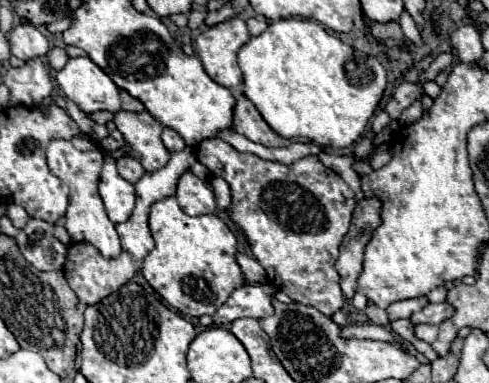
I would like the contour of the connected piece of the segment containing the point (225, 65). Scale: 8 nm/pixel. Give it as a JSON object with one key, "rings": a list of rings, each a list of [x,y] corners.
{"rings":[[[231,17],[217,27],[209,27],[195,39],[197,55],[215,83],[227,89],[241,85],[243,75],[237,65],[237,51],[247,41],[249,31],[245,21],[239,17]]]}

